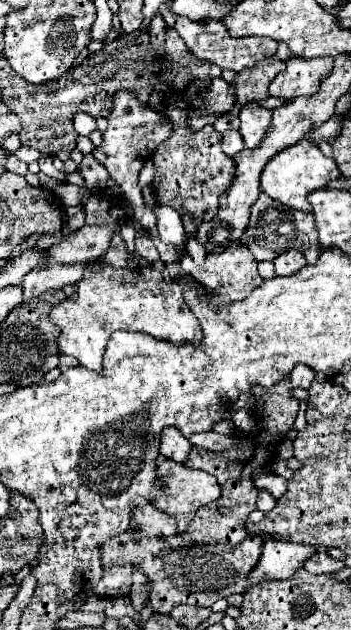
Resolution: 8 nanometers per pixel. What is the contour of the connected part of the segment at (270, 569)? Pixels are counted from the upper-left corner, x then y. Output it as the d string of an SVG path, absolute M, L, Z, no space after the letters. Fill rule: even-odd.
M267 537L259 565L249 573L249 581L257 585L269 579L289 579L303 567L305 559L315 555L315 551L313 545L281 543Z

